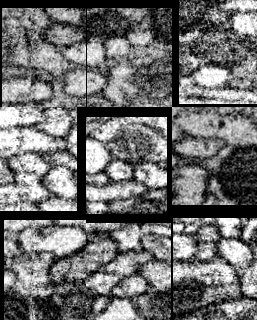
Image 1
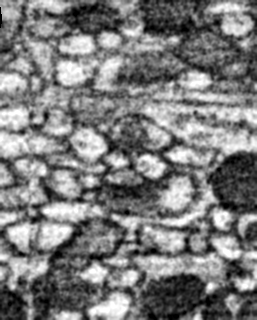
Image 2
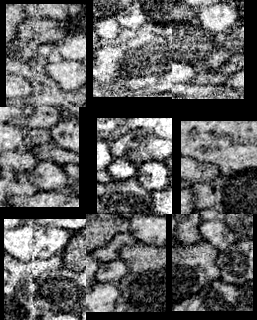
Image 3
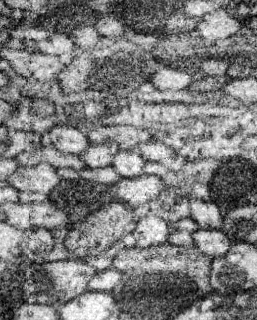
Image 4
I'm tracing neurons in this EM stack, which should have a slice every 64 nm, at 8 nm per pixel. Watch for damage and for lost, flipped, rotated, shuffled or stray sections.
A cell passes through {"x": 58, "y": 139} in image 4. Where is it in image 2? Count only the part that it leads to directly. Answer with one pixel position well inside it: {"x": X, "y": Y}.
{"x": 85, "y": 142}

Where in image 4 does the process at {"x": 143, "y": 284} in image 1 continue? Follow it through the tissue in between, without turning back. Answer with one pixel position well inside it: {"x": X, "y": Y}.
{"x": 106, "y": 280}

